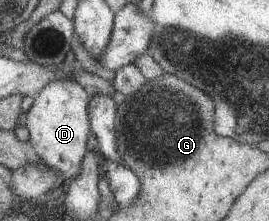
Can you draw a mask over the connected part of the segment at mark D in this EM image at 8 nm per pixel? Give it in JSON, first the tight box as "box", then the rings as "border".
{"box":[26,80,89,181],"border":[[[55,80],[34,98],[28,113],[26,125],[31,134],[30,144],[40,154],[40,158],[51,168],[65,174],[65,181],[77,179],[80,175],[81,158],[87,150],[89,118],[87,102],[89,96],[75,80]]]}

